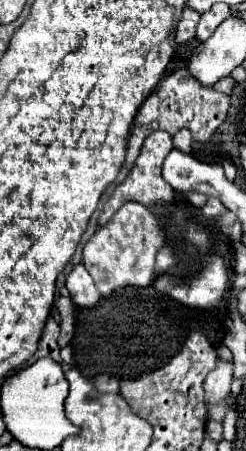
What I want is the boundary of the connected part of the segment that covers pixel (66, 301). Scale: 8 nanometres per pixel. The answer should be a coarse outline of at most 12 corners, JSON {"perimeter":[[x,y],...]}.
{"perimeter":[[58,297],[60,337],[64,347],[74,335],[74,303],[70,297]]}

